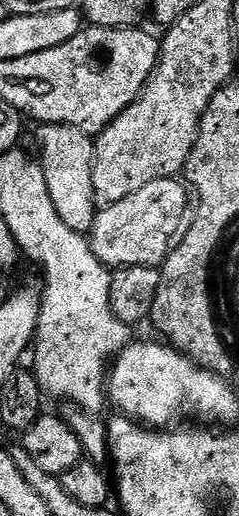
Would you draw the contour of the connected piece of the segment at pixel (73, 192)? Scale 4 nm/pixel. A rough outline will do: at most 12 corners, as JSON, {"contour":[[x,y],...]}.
{"contour":[[64,123],[39,130],[38,162],[53,206],[90,232],[95,140]]}

